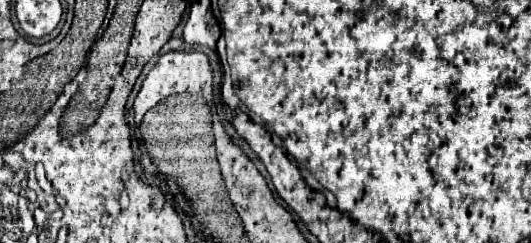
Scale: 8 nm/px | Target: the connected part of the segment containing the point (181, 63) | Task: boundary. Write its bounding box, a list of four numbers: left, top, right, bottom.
[134,51,212,125]

